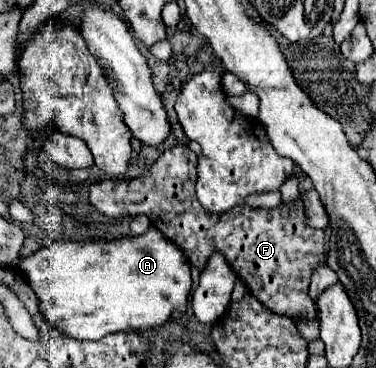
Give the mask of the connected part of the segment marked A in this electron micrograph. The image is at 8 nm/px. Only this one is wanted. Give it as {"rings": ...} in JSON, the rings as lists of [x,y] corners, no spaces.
{"rings":[[[151,227],[139,237],[123,239],[56,239],[42,246],[29,257],[19,259],[17,269],[25,275],[31,289],[41,299],[41,309],[49,325],[57,327],[67,337],[99,341],[107,333],[119,331],[147,331],[161,327],[171,319],[175,311],[185,313],[191,293],[191,273],[187,259],[179,247],[175,247],[165,235]]]}

